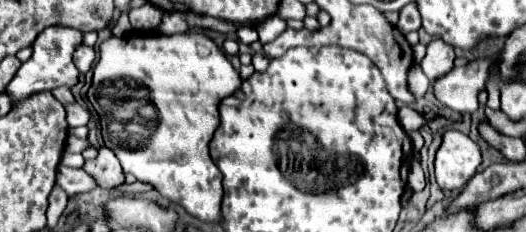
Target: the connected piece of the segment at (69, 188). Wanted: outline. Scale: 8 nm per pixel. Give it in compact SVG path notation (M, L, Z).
M63 164L59 166L59 172L57 172L57 184L67 192L67 196L89 192L89 190L93 190L97 186L95 180L85 170L67 168Z

